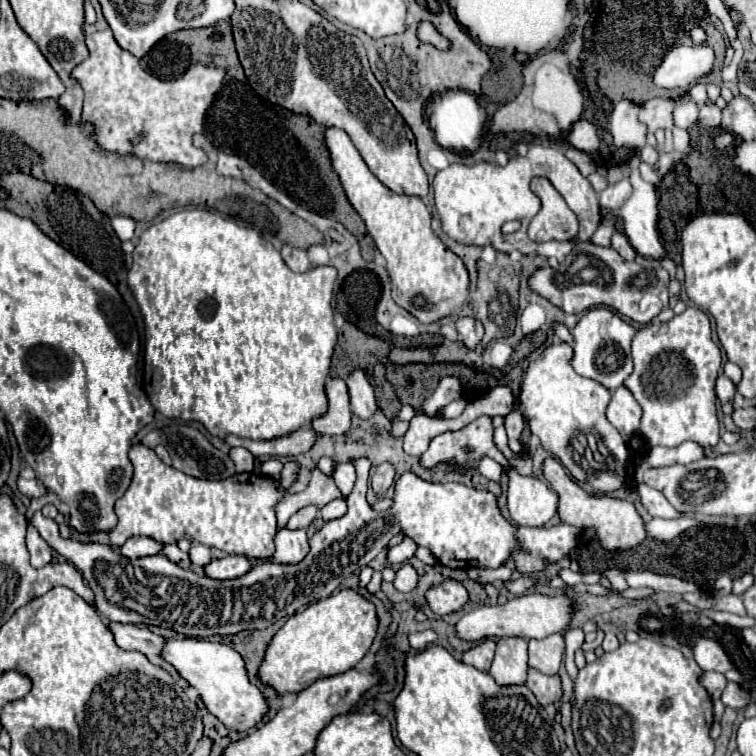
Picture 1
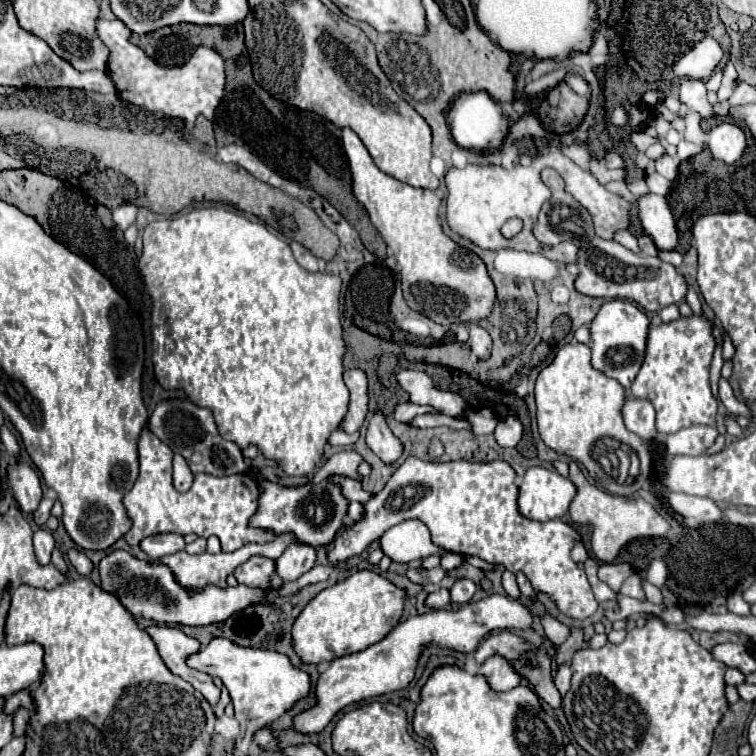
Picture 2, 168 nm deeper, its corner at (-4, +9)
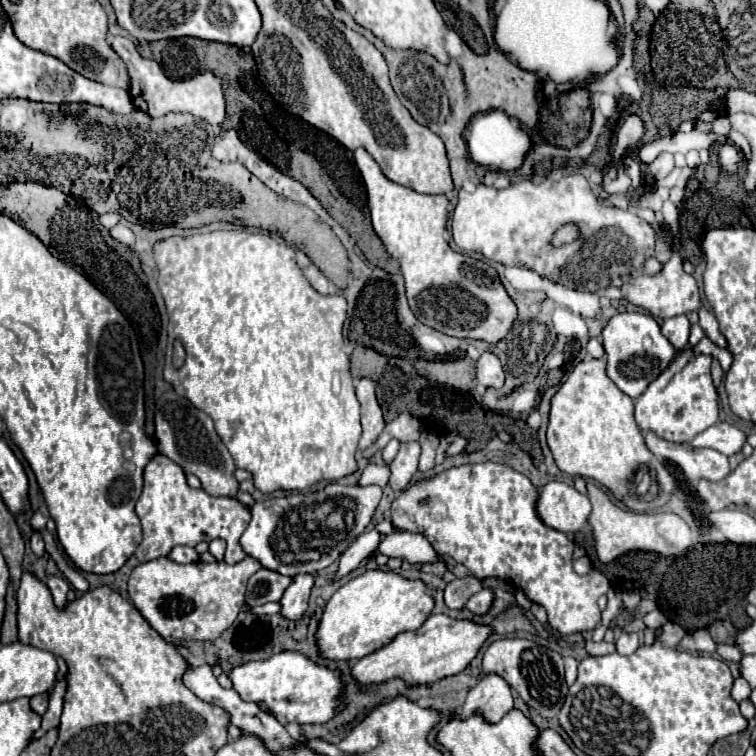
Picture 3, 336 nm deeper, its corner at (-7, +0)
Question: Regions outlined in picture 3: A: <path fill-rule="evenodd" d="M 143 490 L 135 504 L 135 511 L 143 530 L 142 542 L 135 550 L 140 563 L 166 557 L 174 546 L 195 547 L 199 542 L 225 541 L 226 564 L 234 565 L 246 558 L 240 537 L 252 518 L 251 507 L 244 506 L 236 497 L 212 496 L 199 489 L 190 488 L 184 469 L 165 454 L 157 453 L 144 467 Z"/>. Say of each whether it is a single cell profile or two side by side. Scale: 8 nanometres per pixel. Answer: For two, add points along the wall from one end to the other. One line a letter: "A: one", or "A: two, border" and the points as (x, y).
A: one

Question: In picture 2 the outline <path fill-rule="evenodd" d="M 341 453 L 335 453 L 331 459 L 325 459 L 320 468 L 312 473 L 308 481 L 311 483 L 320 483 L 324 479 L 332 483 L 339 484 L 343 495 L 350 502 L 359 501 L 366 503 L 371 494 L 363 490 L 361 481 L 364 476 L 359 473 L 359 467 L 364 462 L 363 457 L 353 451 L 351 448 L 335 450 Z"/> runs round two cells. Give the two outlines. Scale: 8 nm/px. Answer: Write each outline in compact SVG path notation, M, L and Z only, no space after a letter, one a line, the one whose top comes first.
M351 448L335 451L341 453L335 453L329 461L327 461L327 457L320 468L311 474L308 481L311 483L320 483L333 475L348 477L359 482L363 481L364 476L359 473L359 467L364 462L363 457Z
M337 475L328 477L328 480L330 480L332 483L339 484L343 495L350 502L359 501L359 503L364 504L370 499L371 494L363 490L362 484L359 481Z

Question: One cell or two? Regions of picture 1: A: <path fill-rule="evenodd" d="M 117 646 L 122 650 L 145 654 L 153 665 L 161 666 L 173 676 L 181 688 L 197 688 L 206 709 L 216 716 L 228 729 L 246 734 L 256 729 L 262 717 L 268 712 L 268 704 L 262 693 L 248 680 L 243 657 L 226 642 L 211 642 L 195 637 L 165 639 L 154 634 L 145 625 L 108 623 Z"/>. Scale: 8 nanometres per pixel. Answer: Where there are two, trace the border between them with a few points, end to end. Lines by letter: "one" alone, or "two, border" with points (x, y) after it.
A: two, border (166, 640), (162, 645), (160, 655), (177, 672), (189, 688)

